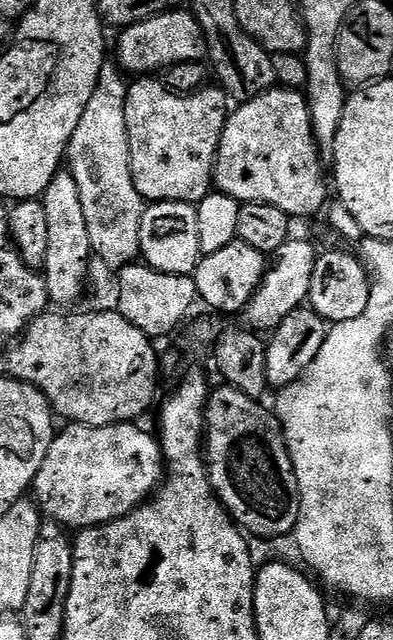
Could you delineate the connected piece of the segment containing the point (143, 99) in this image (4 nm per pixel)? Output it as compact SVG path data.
M139 79L127 91L125 123L128 127L129 159L133 183L147 203L157 201L201 202L212 192L215 175L215 156L219 150L221 131L229 116L229 98L218 87L204 87L198 93L172 93L162 80Z

